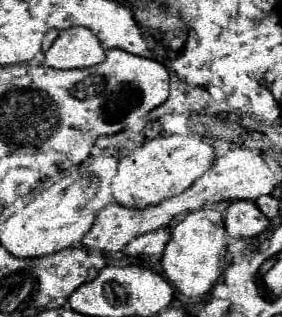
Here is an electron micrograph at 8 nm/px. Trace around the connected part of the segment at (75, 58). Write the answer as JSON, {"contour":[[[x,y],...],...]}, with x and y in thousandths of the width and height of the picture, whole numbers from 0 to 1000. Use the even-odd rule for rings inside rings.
{"contour":[[[252,82],[216,95],[216,107],[181,132],[160,164],[152,196],[181,215],[245,221],[245,215],[316,215],[372,183],[372,151],[344,114],[287,82]]]}

